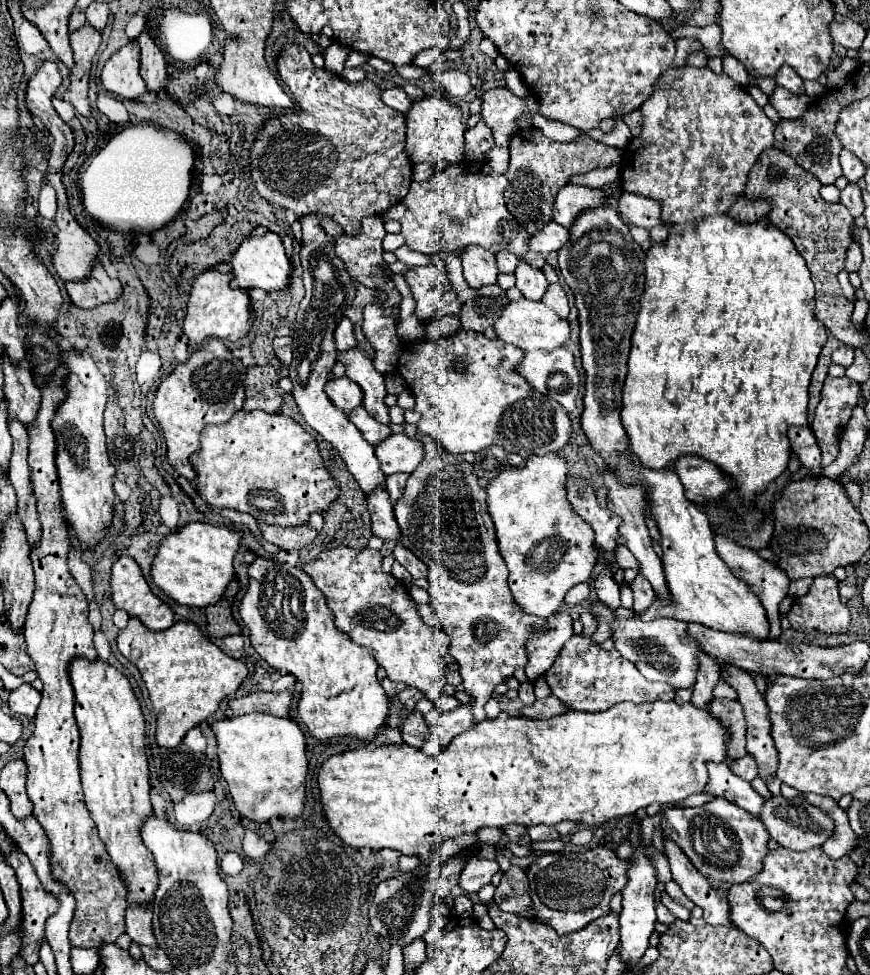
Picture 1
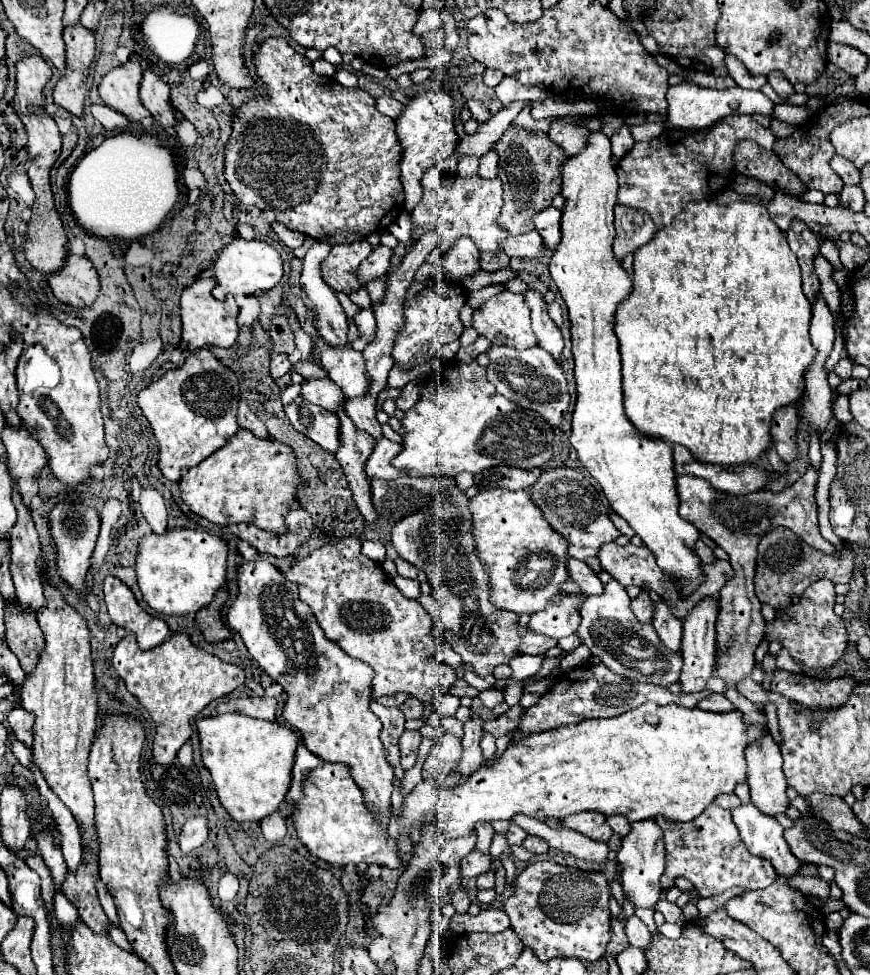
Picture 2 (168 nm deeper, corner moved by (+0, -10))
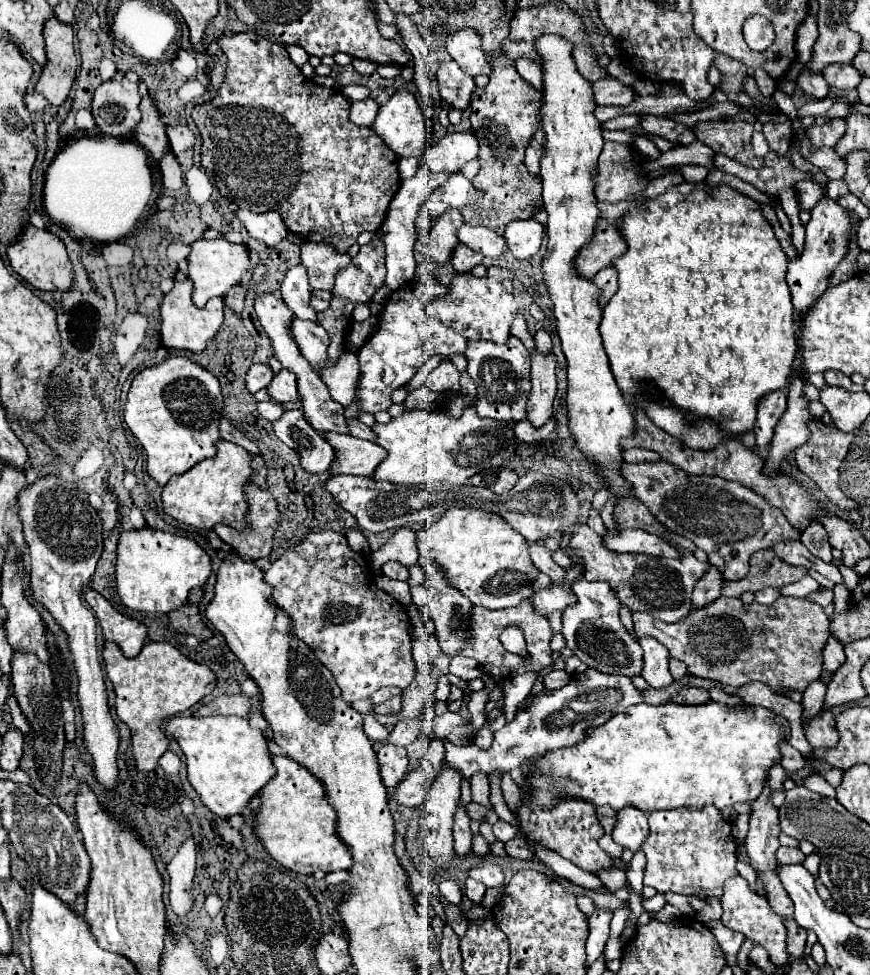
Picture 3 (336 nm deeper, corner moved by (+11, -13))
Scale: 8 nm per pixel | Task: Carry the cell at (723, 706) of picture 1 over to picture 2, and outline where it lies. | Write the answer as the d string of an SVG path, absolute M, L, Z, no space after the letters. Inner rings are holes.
M709 694L697 706L701 710L709 710L709 712L729 712L729 710L733 710L733 704L723 694Z

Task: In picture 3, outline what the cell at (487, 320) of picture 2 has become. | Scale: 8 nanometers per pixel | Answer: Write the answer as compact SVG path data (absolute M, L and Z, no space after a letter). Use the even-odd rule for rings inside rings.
M460 273L452 279L450 293L444 299L436 299L426 307L426 313L438 317L444 325L452 327L466 339L486 339L498 345L510 339L510 327L518 313L514 295L506 293L502 283L490 277L472 277L470 273Z

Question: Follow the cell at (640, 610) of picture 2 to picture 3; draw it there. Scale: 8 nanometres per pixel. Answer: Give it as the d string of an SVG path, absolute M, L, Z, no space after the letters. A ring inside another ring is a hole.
M720 595L712 605L702 607L700 611L690 613L678 623L662 623L654 621L646 613L632 613L634 619L634 633L638 637L652 635L658 639L668 651L670 657L676 657L688 665L688 671L696 677L714 679L724 685L742 687L750 681L764 681L768 683L776 693L780 693L780 687L804 691L812 681L816 681L822 673L822 651L830 633L830 619L826 617L824 609L806 599L806 597L780 597L774 605L762 605L754 601L750 607L744 607L740 599L724 597Z

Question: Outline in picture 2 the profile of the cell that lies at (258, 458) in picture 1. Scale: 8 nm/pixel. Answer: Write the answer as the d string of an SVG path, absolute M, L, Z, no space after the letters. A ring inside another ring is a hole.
M237 430L235 436L213 456L203 460L199 466L183 470L181 480L179 480L179 494L183 502L189 506L189 510L201 518L207 518L213 524L239 524L239 522L249 522L255 524L261 530L267 532L285 532L285 512L297 502L297 464L293 450L281 442L275 440L259 440L251 432Z

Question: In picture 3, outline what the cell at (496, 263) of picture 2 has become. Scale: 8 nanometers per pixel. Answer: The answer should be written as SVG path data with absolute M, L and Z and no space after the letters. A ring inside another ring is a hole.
M460 243L460 245L454 249L454 259L452 259L450 263L454 265L454 269L456 269L458 273L468 273L472 267L480 265L482 259L484 259L484 255L478 255L476 251L470 251L466 245Z

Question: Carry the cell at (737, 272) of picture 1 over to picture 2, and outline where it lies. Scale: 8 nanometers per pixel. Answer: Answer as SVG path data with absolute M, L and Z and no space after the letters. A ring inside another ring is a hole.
M697 200L685 204L683 212L677 214L669 226L657 230L653 240L635 252L633 270L635 270L633 290L617 306L613 326L613 332L619 340L619 352L623 362L623 392L629 420L647 436L661 436L661 440L667 440L671 444L683 444L695 458L703 462L713 464L757 462L761 452L765 452L771 446L769 424L773 412L801 398L803 372L809 360L813 360L813 344L809 340L811 302L803 294L801 268L797 264L797 256L793 256L785 240L785 234L777 228L777 224L769 218L767 208L761 204L741 200L731 202L727 206L719 206L715 200Z

